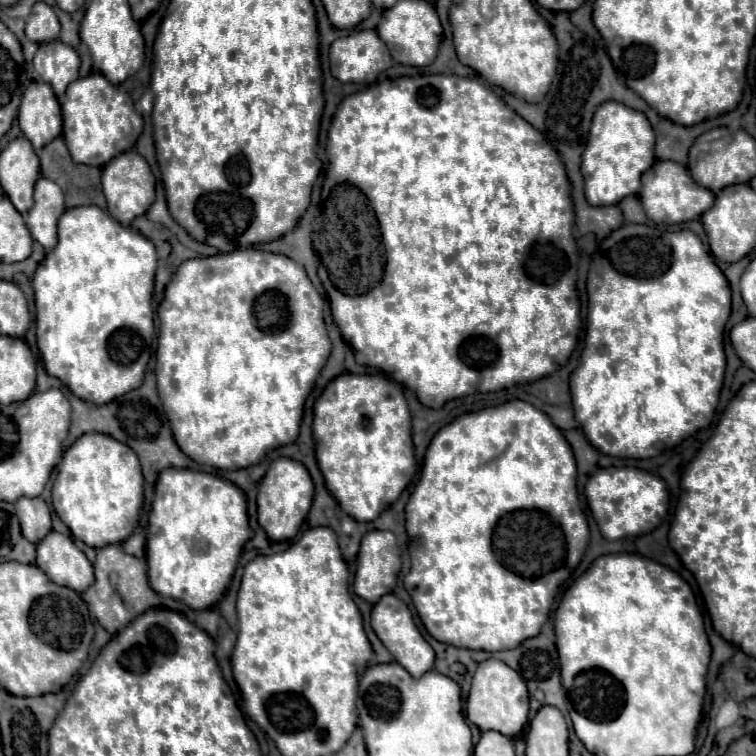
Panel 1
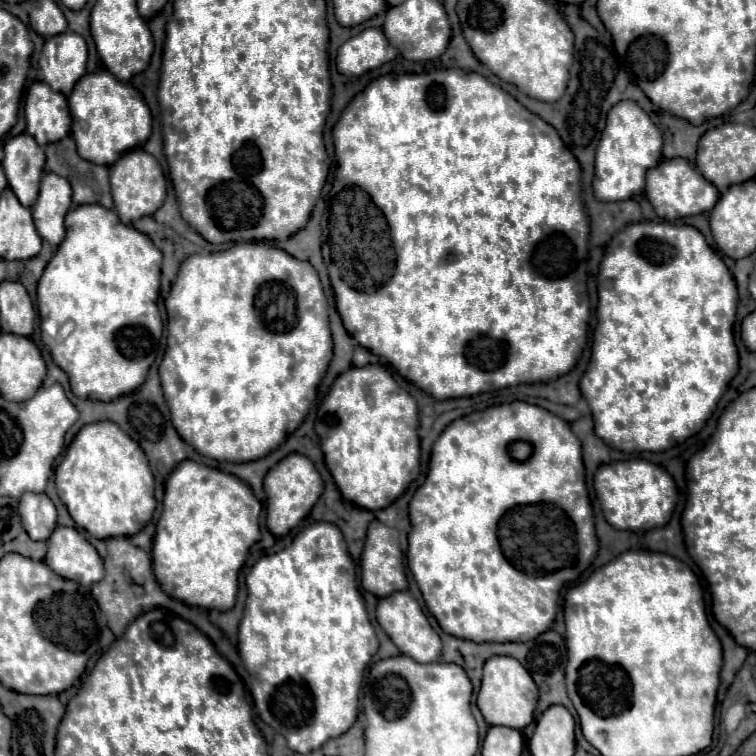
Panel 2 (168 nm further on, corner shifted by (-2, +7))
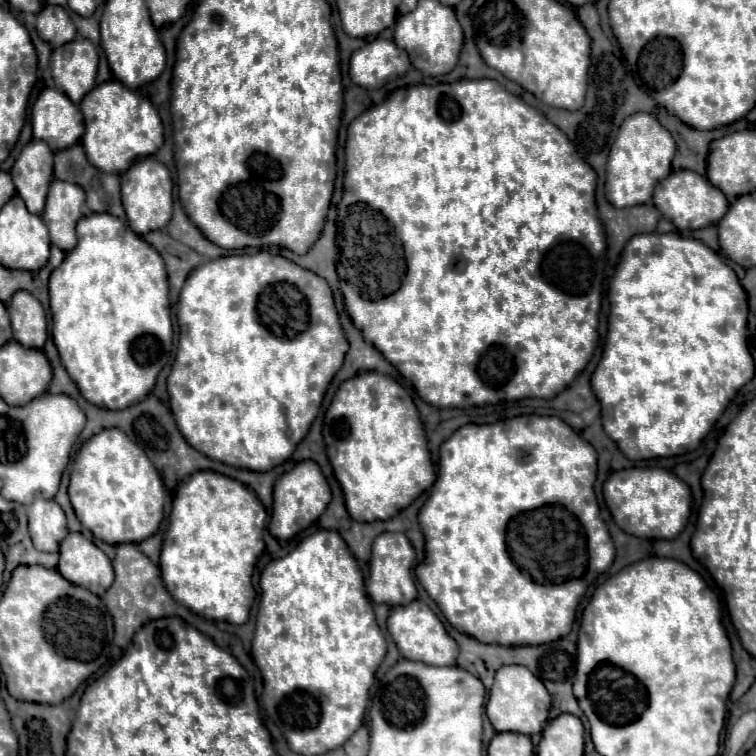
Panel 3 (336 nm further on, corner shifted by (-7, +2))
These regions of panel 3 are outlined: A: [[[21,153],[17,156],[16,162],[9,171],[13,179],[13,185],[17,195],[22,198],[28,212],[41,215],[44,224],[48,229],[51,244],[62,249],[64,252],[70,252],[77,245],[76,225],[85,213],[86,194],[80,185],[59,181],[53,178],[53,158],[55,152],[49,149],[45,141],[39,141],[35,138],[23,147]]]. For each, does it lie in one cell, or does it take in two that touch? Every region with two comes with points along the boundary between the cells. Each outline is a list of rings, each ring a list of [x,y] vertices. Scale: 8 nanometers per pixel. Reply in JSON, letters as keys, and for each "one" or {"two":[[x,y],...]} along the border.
{"A":{"two":[[53,178],[48,185],[45,205],[41,214]]}}

